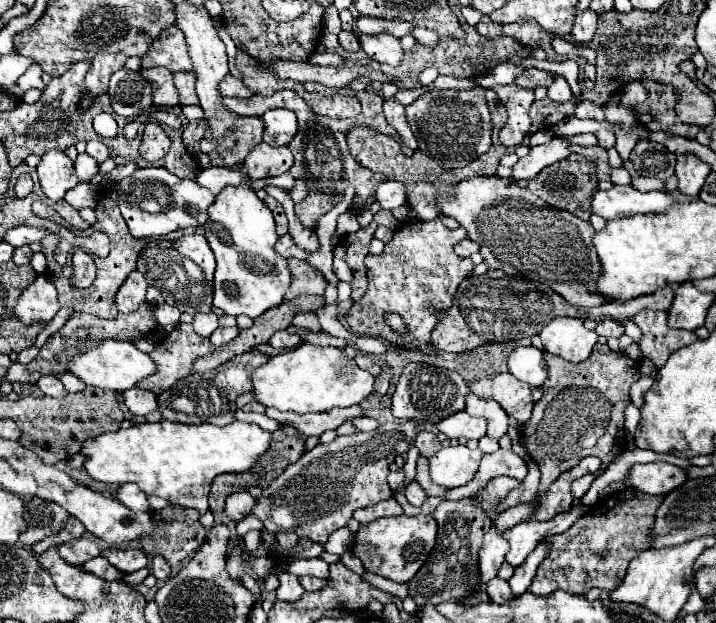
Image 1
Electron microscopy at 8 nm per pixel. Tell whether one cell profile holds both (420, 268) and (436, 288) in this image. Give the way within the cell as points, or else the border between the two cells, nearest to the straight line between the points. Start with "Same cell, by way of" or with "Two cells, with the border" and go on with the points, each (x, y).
Same cell, by way of (426, 280)

